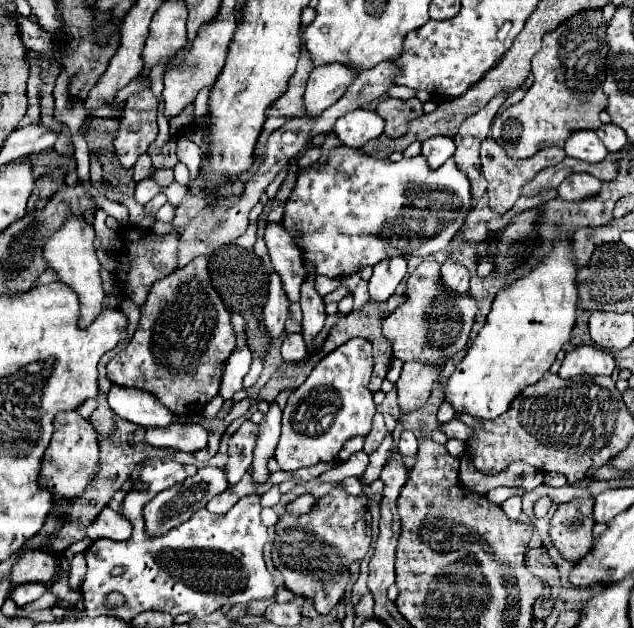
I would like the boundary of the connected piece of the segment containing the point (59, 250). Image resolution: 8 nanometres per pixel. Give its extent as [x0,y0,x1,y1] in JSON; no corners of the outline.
[43,218,105,328]

